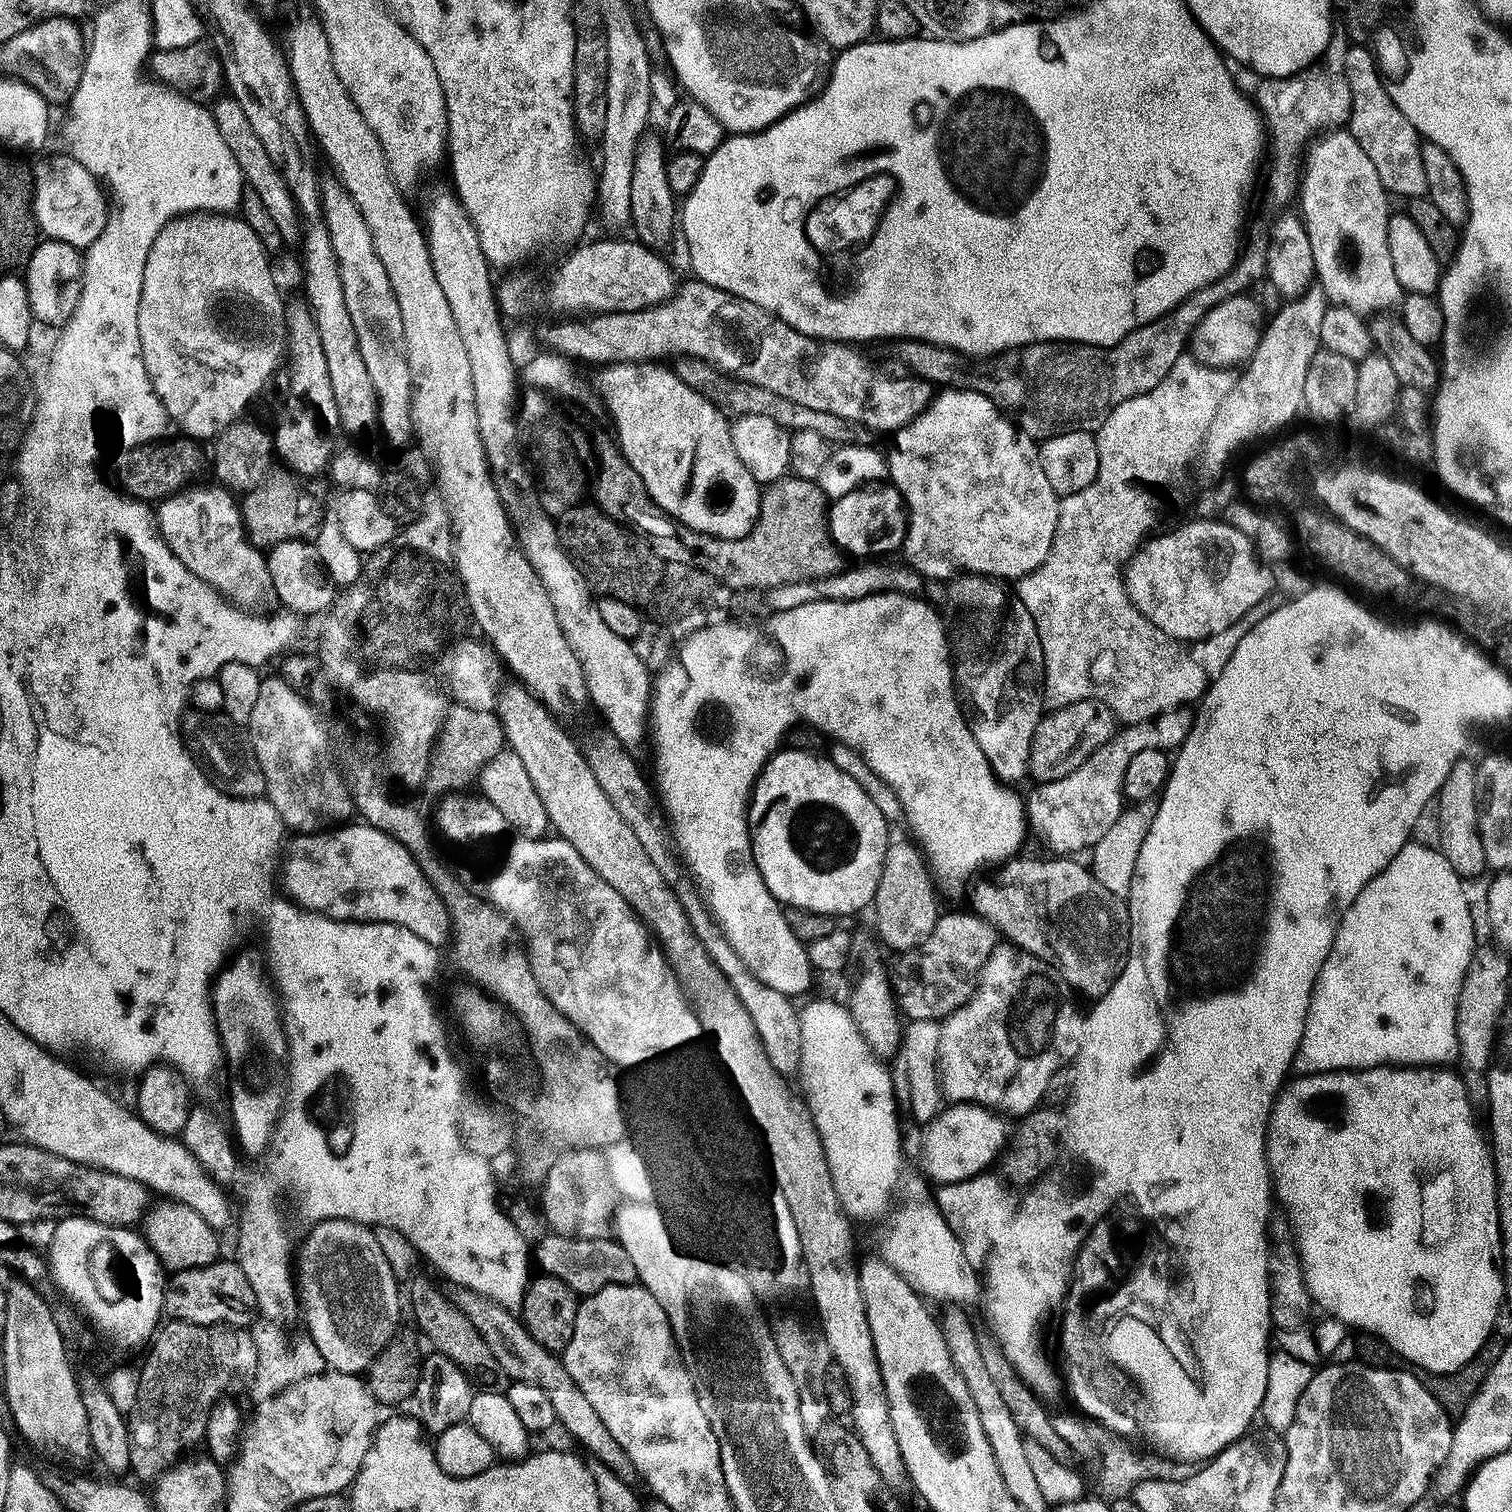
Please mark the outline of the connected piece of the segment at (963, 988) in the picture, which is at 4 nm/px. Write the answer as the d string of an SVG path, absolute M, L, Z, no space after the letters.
M971 910L937 915L934 930L919 946L901 952L890 964L892 994L909 1021L941 1021L968 1001L985 962L1002 936L989 920Z

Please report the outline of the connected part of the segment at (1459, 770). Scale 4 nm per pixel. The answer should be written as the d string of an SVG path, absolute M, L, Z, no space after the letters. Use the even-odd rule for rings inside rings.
M1462 758L1454 766L1454 770L1450 770L1450 774L1446 778L1446 782L1440 788L1438 797L1438 805L1436 816L1440 819L1440 841L1438 847L1444 853L1445 858L1450 862L1450 866L1454 866L1454 870L1462 878L1468 876L1485 875L1486 869L1484 863L1486 856L1482 854L1482 838L1478 834L1478 810L1476 809L1476 799L1474 798L1474 778L1476 777L1476 764L1468 761L1468 758Z

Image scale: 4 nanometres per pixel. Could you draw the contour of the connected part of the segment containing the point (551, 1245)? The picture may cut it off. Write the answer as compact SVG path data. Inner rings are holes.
M547 1235L534 1244L535 1267L537 1264L540 1267L537 1269L545 1276L553 1276L566 1282L572 1293L586 1297L611 1284L637 1283L634 1262L630 1262L630 1256L615 1239L591 1240L577 1236Z

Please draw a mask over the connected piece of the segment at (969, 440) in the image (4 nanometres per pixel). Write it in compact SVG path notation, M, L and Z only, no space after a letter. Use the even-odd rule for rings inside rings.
M945 387L933 395L925 412L918 414L918 418L895 433L896 449L892 453L889 451L886 456L888 476L891 483L896 485L896 489L904 495L904 507L908 510L908 533L904 539L902 552L903 555L908 555L914 571L921 572L922 575L929 576L932 580L941 580L941 582L947 582L961 574L991 576L1005 582L1015 582L1038 570L1048 561L1048 555L1052 550L1052 543L1058 530L1061 497L1046 479L1046 470L1042 470L1037 441L1032 440L1013 421L1012 425L1006 417L1008 416L995 401L974 389Z

